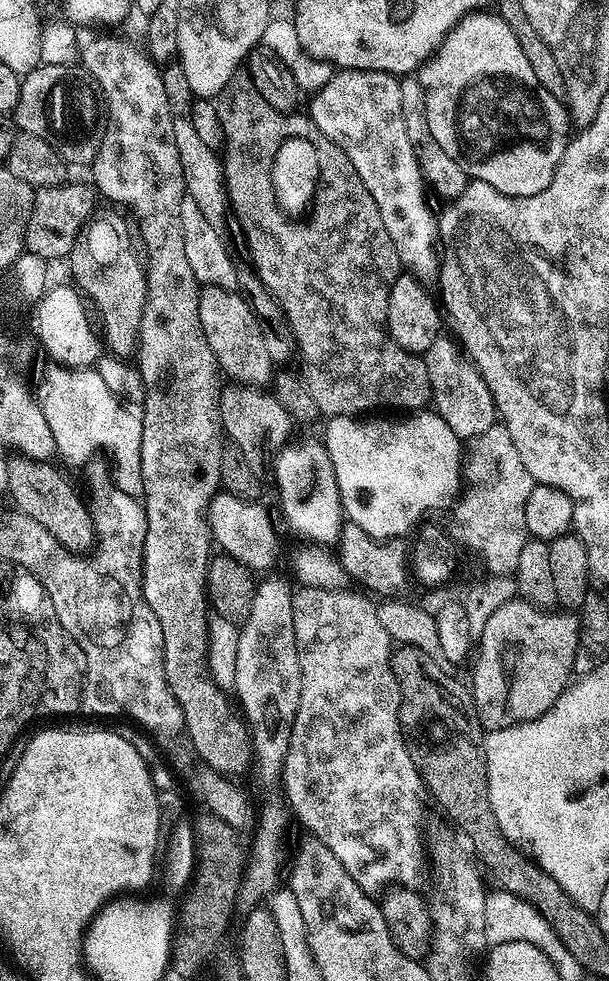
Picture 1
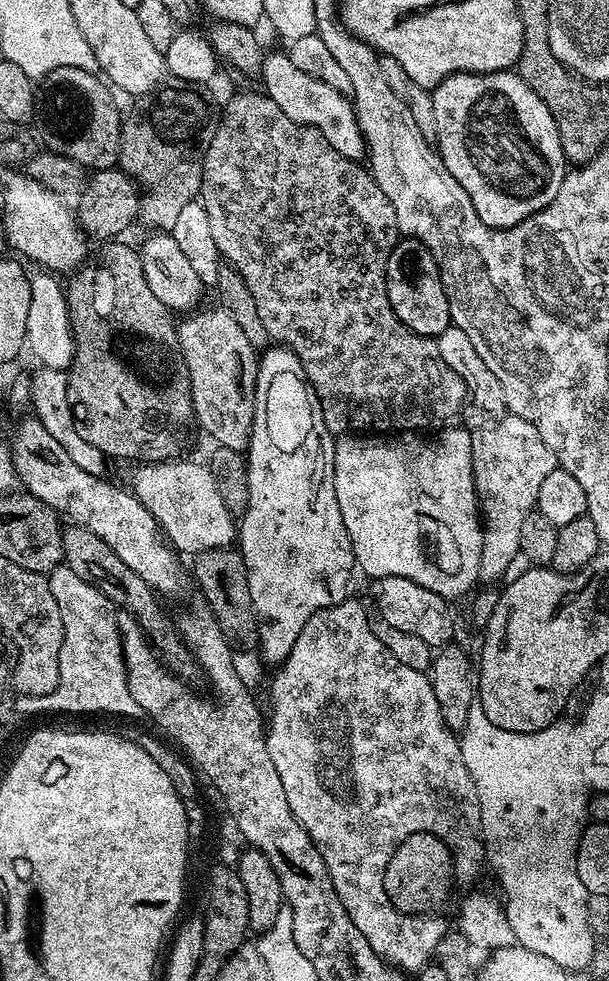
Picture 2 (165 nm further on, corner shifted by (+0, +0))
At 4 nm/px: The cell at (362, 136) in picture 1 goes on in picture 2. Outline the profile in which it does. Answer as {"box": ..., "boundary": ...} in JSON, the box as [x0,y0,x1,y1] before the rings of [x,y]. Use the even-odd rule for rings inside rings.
{"box":[259,51,366,161],"boundary":[[[283,51],[265,55],[264,64],[259,75],[264,78],[263,91],[274,102],[278,102],[278,110],[299,124],[316,128],[347,160],[363,161],[366,156],[364,135],[358,124],[353,101],[345,93],[334,90],[334,86],[326,86],[326,82],[318,82],[318,78],[310,78],[303,70],[298,70],[294,62]]]}

